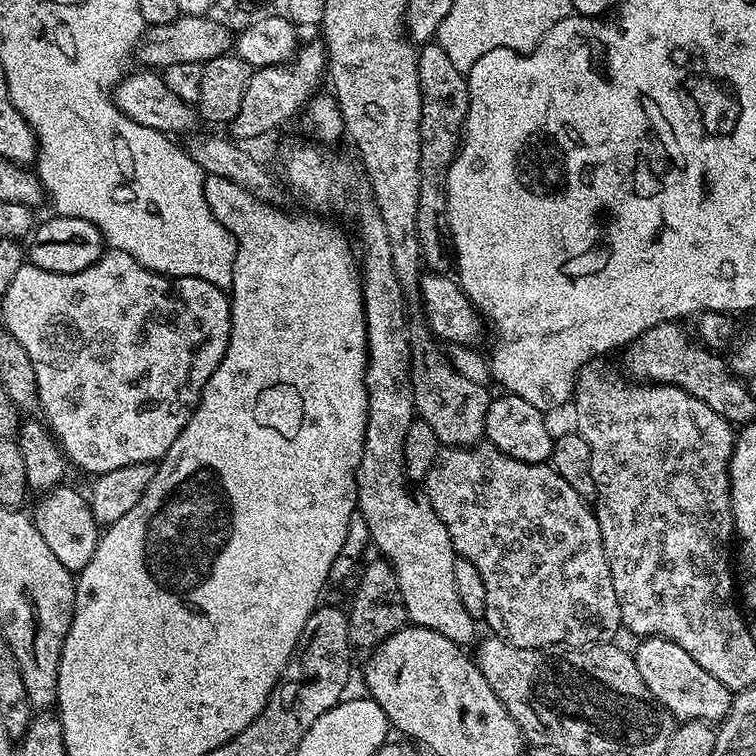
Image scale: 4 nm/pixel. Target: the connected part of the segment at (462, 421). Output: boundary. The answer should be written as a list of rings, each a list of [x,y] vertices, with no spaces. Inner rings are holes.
[[[412,322],[408,326],[408,341],[412,351],[412,393],[417,417],[424,420],[434,434],[438,434],[441,445],[449,448],[479,445],[485,439],[489,389],[483,384],[470,382],[470,378],[462,378],[462,374],[450,366],[445,349],[433,336],[432,329],[427,323],[419,323]]]

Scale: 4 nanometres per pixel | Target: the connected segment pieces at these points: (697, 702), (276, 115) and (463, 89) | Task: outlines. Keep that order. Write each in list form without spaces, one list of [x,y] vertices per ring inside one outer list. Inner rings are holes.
[[[650,636],[639,641],[634,648],[638,674],[642,674],[642,682],[654,694],[656,701],[677,721],[707,720],[709,722],[723,721],[732,708],[733,689],[728,688],[714,674],[709,674],[674,642],[661,636]]]
[[[323,43],[308,44],[297,51],[294,59],[288,64],[269,64],[253,71],[242,98],[242,107],[233,118],[230,132],[237,141],[256,140],[275,128],[280,128],[292,115],[299,113],[311,100],[320,83],[325,83],[328,67],[328,53]]]
[[[429,42],[419,49],[418,78],[422,94],[420,119],[420,189],[418,190],[418,238],[425,265],[432,272],[447,273],[450,268],[450,244],[446,239],[446,198],[444,181],[448,167],[456,159],[468,113],[468,78],[450,62],[439,42]]]

